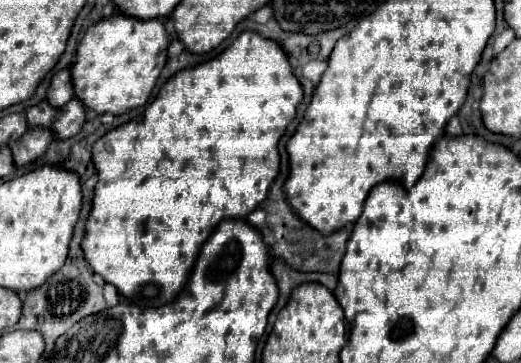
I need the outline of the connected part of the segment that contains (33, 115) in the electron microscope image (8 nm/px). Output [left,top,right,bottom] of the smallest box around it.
[25,102,55,128]

